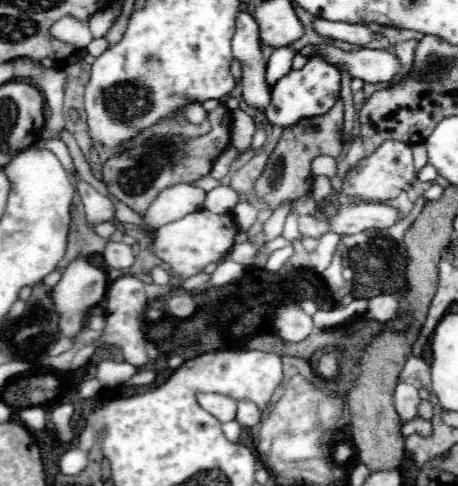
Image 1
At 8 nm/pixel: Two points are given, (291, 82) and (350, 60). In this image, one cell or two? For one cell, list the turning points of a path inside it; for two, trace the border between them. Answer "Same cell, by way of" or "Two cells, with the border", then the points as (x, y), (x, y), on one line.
Two cells, with the border (291, 70), (302, 69), (312, 57), (321, 57), (324, 61), (336, 65), (341, 70)

